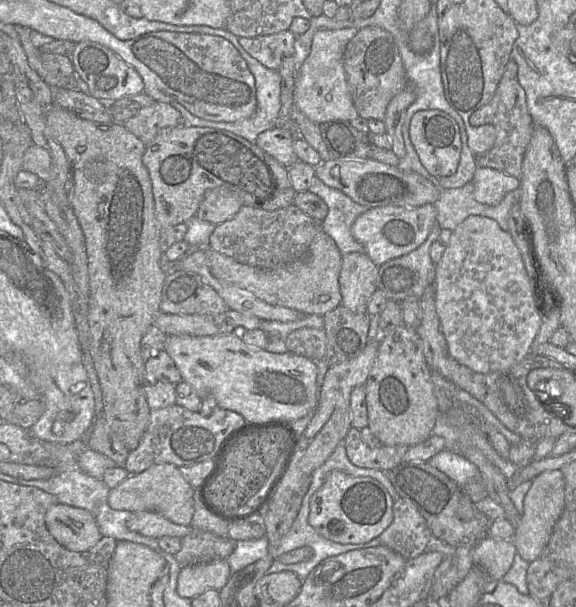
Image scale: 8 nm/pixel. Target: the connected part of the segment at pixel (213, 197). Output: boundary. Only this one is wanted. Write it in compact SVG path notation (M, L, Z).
M217 187L206 192L196 216L218 225L232 219L242 206L236 193L226 187Z

